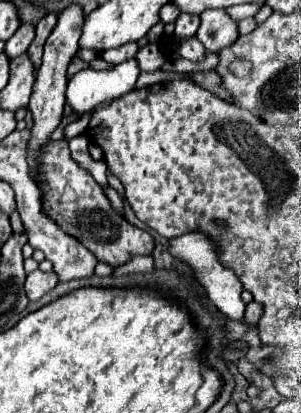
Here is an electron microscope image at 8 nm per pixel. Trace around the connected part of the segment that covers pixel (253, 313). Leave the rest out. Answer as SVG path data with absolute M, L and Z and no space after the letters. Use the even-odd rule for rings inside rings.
M249 302L247 310L245 310L245 324L249 324L251 328L255 328L259 324L259 316L261 316L261 304Z

